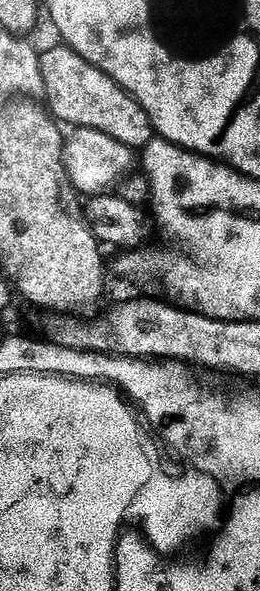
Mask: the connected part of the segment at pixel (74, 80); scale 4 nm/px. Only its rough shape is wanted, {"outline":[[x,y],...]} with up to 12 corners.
{"outline":[[71,46],[43,49],[41,89],[67,127],[144,148],[136,99]]}

